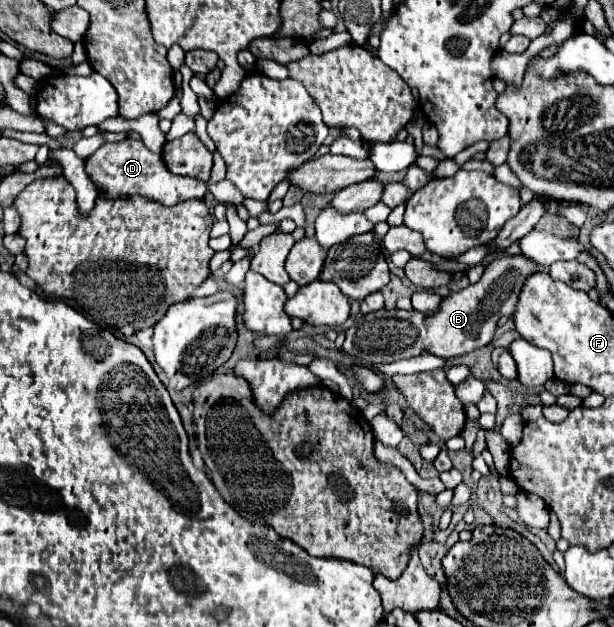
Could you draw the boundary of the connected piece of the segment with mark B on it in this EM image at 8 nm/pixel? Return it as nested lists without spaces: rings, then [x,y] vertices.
[[[502,256],[484,268],[478,284],[470,284],[460,292],[444,296],[440,308],[434,314],[394,308],[360,316],[346,330],[344,352],[368,366],[376,362],[396,362],[402,358],[418,356],[422,352],[430,352],[440,358],[468,354],[476,348],[486,346],[492,340],[498,318],[510,316],[514,312],[510,310],[510,300],[514,300],[516,306],[522,284],[534,272],[538,272],[538,268],[524,256]]]

